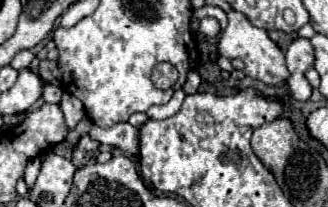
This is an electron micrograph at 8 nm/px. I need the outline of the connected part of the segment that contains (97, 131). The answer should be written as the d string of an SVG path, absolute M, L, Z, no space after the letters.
M128 122L118 123L104 130L98 126L92 126L90 136L102 144L120 148L124 154L130 154L130 156L136 156L140 150L138 148L138 128L130 126Z

